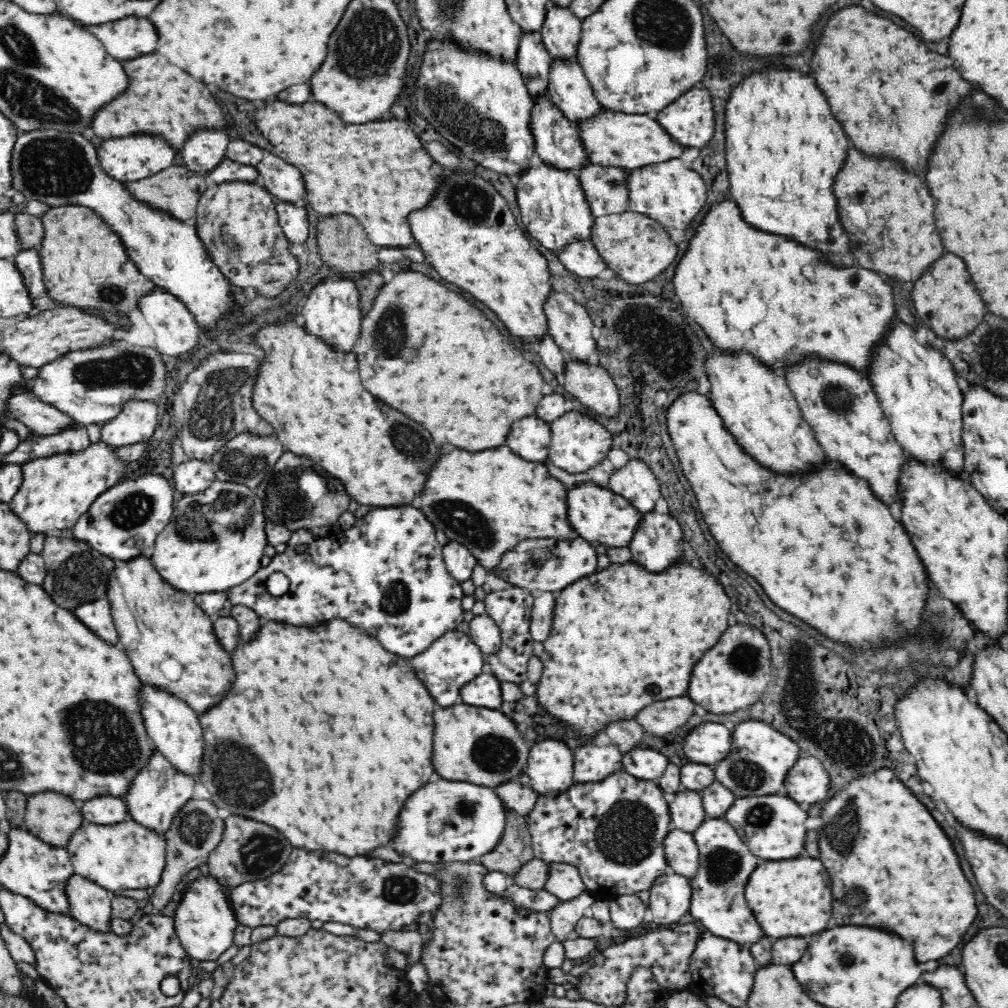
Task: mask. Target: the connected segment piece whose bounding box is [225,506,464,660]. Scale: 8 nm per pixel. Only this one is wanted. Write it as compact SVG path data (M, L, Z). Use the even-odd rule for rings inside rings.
M412 506L372 508L369 513L357 518L350 529L337 529L326 537L320 537L316 530L301 528L291 531L284 552L276 553L267 566L261 566L256 574L225 593L229 604L248 606L267 622L290 624L295 628L310 626L313 630L326 628L334 620L346 622L374 638L388 652L408 660L430 648L449 631L456 631L464 619L462 587L446 568L443 546L436 541L436 531L425 513ZM301 543L306 544L307 549L298 553L295 548ZM273 572L283 572L290 580L288 591L281 596L272 596L266 589L266 580Z

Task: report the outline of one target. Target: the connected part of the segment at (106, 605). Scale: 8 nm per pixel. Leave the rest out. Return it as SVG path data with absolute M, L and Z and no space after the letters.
M95 600L94 603L89 603L80 606L76 609L76 616L86 622L86 626L102 636L102 640L114 644L115 647L120 647L120 635L118 635L118 627L112 615L112 604L109 600Z

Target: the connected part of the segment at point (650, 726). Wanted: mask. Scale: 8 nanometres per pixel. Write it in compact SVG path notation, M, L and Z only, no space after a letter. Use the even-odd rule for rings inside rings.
M688 696L666 700L652 704L646 712L638 714L638 722L656 736L672 734L674 730L682 728L692 716L696 714L696 702Z

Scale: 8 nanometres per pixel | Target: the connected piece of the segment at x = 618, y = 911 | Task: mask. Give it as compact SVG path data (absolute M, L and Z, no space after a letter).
M622 894L607 902L614 927L631 929L643 920L645 905L636 894Z

